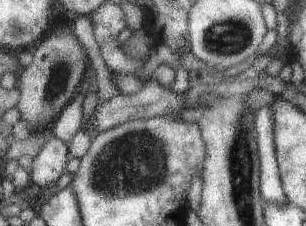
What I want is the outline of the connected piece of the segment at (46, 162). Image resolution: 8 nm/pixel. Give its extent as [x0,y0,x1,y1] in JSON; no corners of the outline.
[29,135,69,188]

